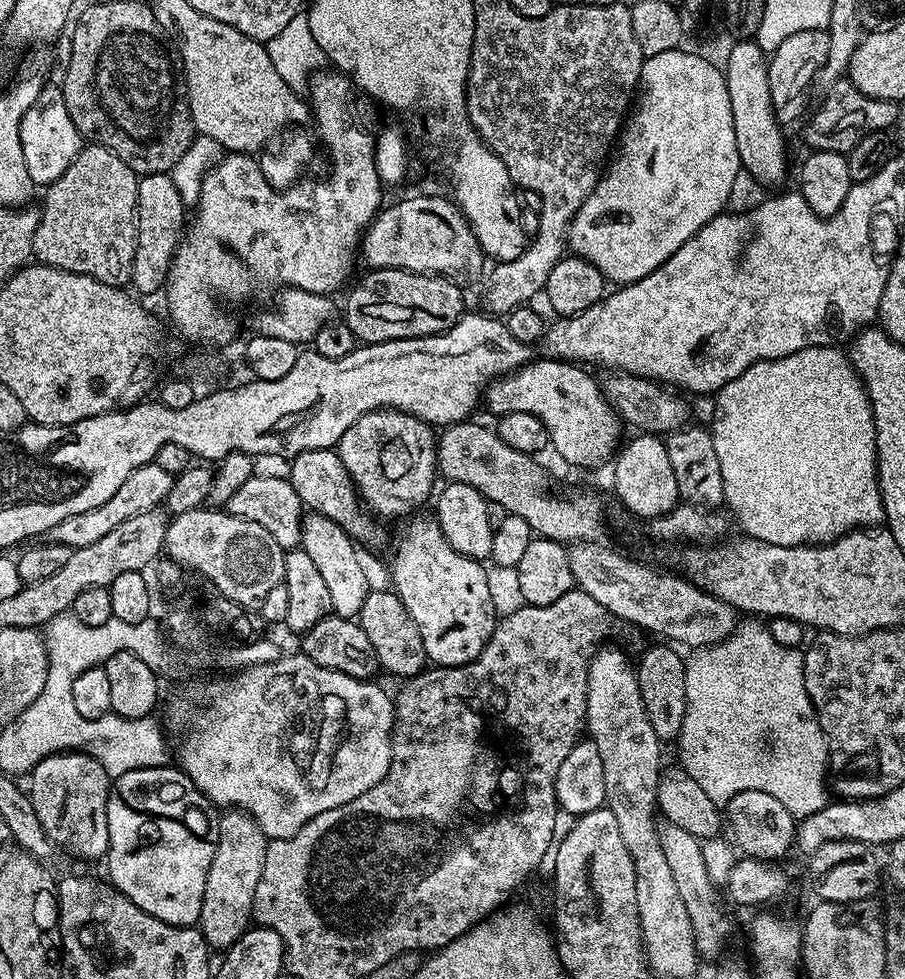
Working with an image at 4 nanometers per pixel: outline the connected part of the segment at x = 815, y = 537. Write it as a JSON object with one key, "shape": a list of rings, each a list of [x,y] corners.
{"shape":[[[839,347],[803,348],[786,358],[760,360],[750,366],[734,382],[715,393],[716,409],[712,412],[710,431],[714,438],[714,451],[718,453],[718,466],[722,466],[722,486],[724,487],[724,504],[732,507],[747,535],[758,538],[762,542],[774,542],[778,546],[794,546],[795,544],[819,544],[829,540],[837,540],[840,536],[854,531],[856,528],[876,526],[884,520],[884,503],[878,482],[876,469],[876,427],[872,417],[872,404],[868,401],[868,392],[860,375],[852,366],[851,359],[839,352]]]}

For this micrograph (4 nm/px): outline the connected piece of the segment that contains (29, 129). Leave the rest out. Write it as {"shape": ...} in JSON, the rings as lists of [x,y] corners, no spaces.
{"shape":[[[45,83],[38,98],[34,98],[34,106],[22,114],[20,127],[22,138],[22,154],[26,157],[26,171],[30,173],[33,185],[47,186],[53,184],[62,174],[66,174],[66,166],[74,162],[82,147],[82,137],[78,126],[74,126],[74,118],[70,118],[70,110],[66,110],[66,98],[63,87]]]}

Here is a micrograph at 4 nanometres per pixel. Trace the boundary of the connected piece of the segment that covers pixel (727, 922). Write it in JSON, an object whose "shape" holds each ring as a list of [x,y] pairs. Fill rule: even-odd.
{"shape":[[[665,823],[659,829],[662,854],[666,856],[666,866],[670,869],[670,878],[674,878],[674,887],[678,898],[686,908],[689,921],[692,923],[693,936],[696,939],[696,951],[701,957],[712,960],[728,944],[732,936],[732,920],[720,909],[713,887],[706,878],[706,866],[702,863],[700,853],[701,841],[690,834]]]}

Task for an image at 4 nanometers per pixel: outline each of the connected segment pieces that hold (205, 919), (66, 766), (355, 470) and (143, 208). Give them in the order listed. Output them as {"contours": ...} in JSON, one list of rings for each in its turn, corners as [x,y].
{"contours":[[[[239,810],[225,811],[219,817],[216,833],[218,842],[214,862],[210,862],[210,874],[206,874],[206,894],[202,894],[198,927],[209,949],[226,950],[253,923],[254,890],[258,890],[258,878],[262,878],[269,839],[252,816]]],[[[67,750],[57,752],[51,756],[45,756],[36,763],[36,767],[30,773],[32,788],[30,795],[34,802],[34,814],[38,814],[38,822],[42,822],[42,830],[54,843],[57,849],[69,852],[72,856],[81,856],[84,860],[96,860],[107,857],[108,843],[110,842],[110,830],[106,822],[106,802],[108,801],[108,789],[110,777],[102,762],[81,750]]],[[[378,407],[362,414],[342,434],[338,445],[342,466],[346,466],[361,501],[369,509],[396,512],[433,495],[432,483],[438,480],[438,436],[432,431],[432,424],[410,412]]],[[[149,172],[136,181],[136,249],[130,273],[130,284],[141,297],[152,296],[163,289],[168,282],[168,270],[172,265],[172,255],[185,229],[184,211],[186,205],[182,195],[174,186],[169,173]]]]}

